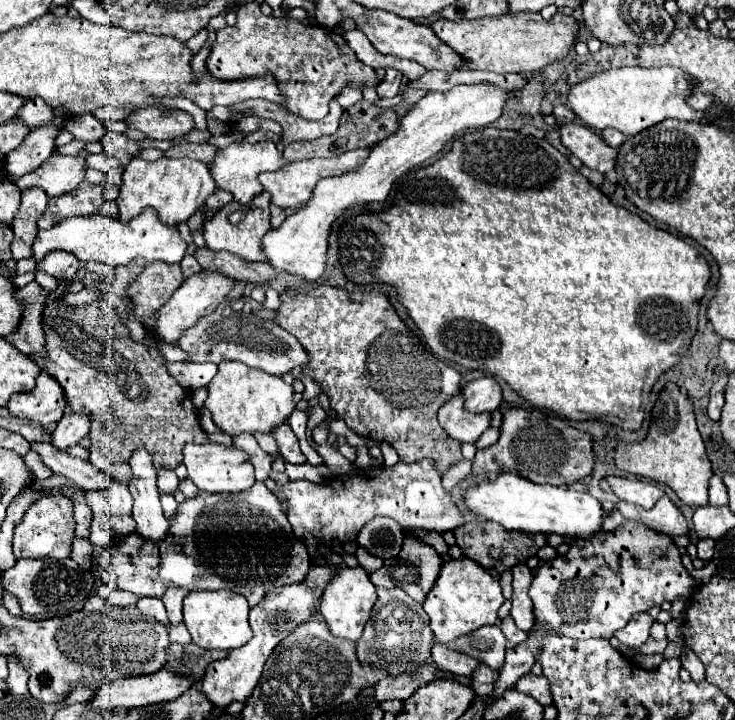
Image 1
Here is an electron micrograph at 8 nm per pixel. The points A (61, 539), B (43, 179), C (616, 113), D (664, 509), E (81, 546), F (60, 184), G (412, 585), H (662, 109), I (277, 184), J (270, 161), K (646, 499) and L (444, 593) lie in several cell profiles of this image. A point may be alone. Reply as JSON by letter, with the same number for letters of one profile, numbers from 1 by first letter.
{"A":1,"B":2,"C":3,"D":4,"E":5,"F":2,"G":6,"H":3,"I":7,"J":8,"K":9,"L":10}

